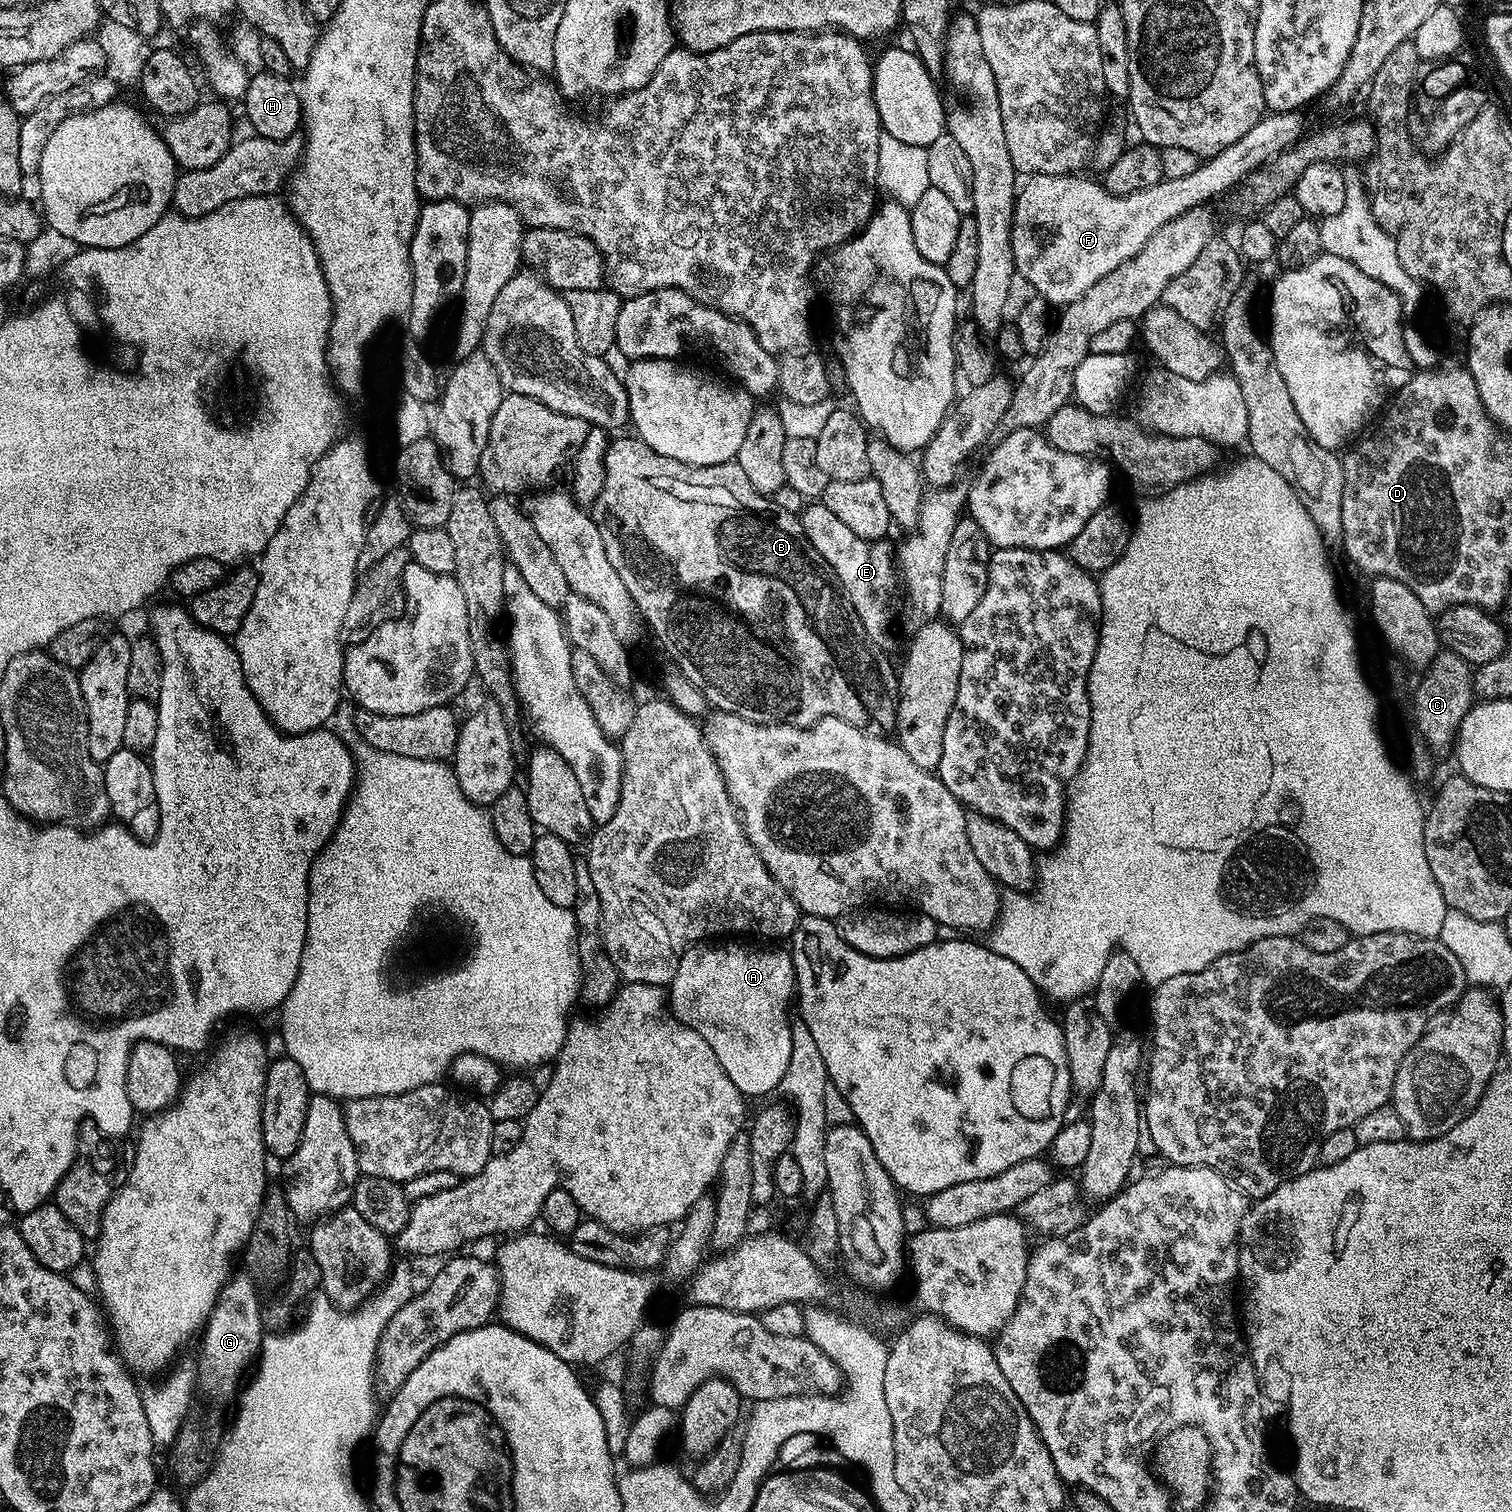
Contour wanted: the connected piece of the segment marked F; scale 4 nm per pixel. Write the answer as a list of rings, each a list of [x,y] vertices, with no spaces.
[[[1299,111],[1295,112],[1273,112],[1261,116],[1258,122],[1254,122],[1254,126],[1250,126],[1250,130],[1246,130],[1246,134],[1242,134],[1242,138],[1238,138],[1238,142],[1234,142],[1230,146],[1226,146],[1218,154],[1207,157],[1198,166],[1198,170],[1193,170],[1191,174],[1185,174],[1183,178],[1170,178],[1169,180],[1159,180],[1154,186],[1146,186],[1146,190],[1134,190],[1134,194],[1110,194],[1105,190],[1103,183],[1087,180],[1084,174],[1069,174],[1067,176],[1055,176],[1054,174],[1032,174],[1027,177],[1028,180],[1019,185],[1016,200],[1012,203],[1012,262],[1017,273],[1024,275],[1024,280],[1033,288],[1035,295],[1039,299],[1047,302],[1049,305],[1067,306],[1073,304],[1082,294],[1086,294],[1086,290],[1090,290],[1090,286],[1094,286],[1094,282],[1098,282],[1098,278],[1102,278],[1106,274],[1110,274],[1110,270],[1114,270],[1118,266],[1122,266],[1122,262],[1126,262],[1130,258],[1134,258],[1134,254],[1138,254],[1138,250],[1142,250],[1142,246],[1146,246],[1146,242],[1158,230],[1162,230],[1162,226],[1166,226],[1166,222],[1170,222],[1174,218],[1178,218],[1182,214],[1186,214],[1186,210],[1198,208],[1207,205],[1208,200],[1212,200],[1215,196],[1220,195],[1231,184],[1239,182],[1243,176],[1248,177],[1255,173],[1256,169],[1267,165],[1281,150],[1289,147],[1301,135],[1300,127],[1303,126],[1304,120],[1300,117]]]

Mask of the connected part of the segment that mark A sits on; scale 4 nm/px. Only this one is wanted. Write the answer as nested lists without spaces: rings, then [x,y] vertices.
[[[697,942],[682,954],[670,985],[670,1011],[676,1019],[690,1026],[690,1030],[706,1038],[710,1050],[714,1050],[714,1058],[718,1058],[722,1070],[726,1070],[726,1078],[738,1086],[745,1098],[775,1093],[791,1054],[792,1020],[788,1016],[788,999],[793,999],[796,987],[791,951],[751,948],[748,944],[712,943],[716,942]]]

